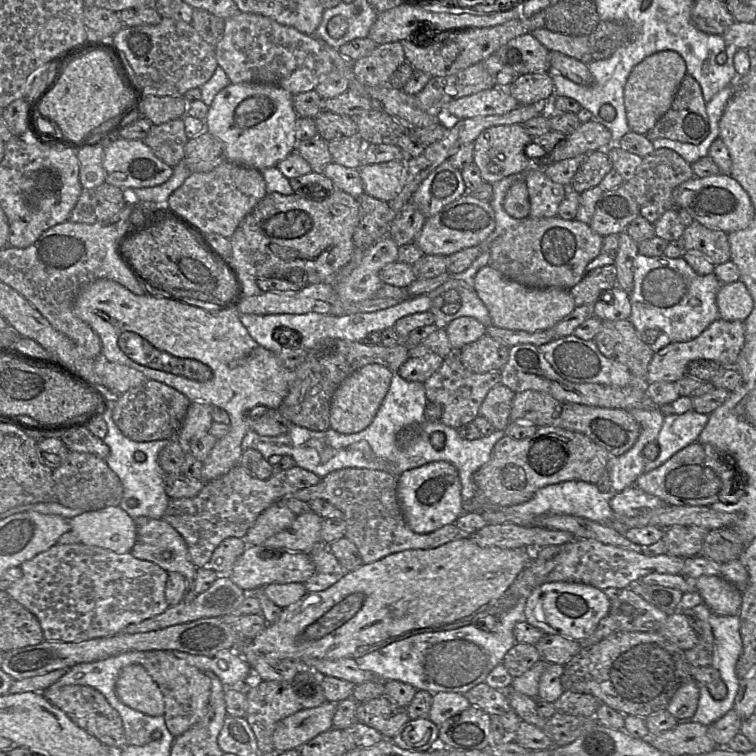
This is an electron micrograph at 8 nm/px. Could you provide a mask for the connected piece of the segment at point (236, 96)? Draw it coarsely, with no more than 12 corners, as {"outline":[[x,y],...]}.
{"outline":[[230,83],[205,130],[225,160],[263,171],[297,145],[287,90]]}

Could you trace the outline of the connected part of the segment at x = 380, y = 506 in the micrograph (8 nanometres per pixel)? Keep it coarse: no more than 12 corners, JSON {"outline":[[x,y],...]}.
{"outline":[[344,468],[288,499],[339,509],[364,564],[464,535],[413,532],[397,478]]}

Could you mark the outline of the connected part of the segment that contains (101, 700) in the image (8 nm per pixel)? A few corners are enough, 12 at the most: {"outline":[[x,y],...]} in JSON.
{"outline":[[85,685],[41,693],[74,724],[116,752],[127,746],[122,719]]}

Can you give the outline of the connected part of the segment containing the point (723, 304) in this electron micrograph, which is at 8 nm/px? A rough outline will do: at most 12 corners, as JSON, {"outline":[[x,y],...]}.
{"outline":[[740,280],[716,296],[719,319],[745,321],[753,299]]}

